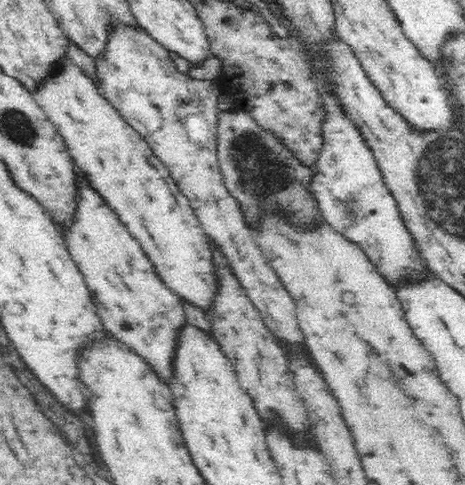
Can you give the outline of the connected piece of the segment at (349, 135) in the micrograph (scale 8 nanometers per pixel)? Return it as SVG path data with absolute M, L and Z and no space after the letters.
M316 74L314 77L321 87L324 107L328 109L328 122L324 124L324 147L318 165L305 184L315 207L338 233L359 244L368 253L373 264L377 265L391 285L406 274L427 270L412 236L401 222L397 203L385 187L381 171L369 147L363 142L361 133L341 114L333 98L326 94L321 79Z

